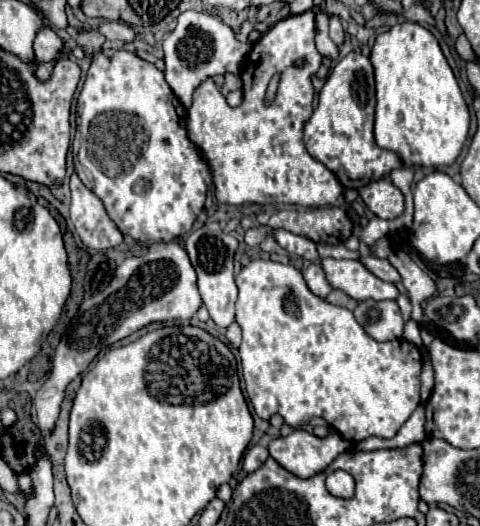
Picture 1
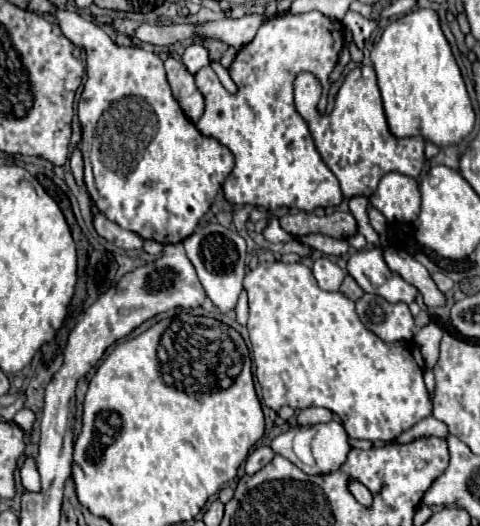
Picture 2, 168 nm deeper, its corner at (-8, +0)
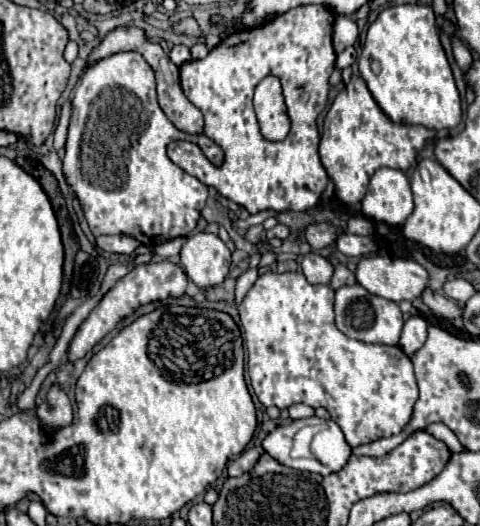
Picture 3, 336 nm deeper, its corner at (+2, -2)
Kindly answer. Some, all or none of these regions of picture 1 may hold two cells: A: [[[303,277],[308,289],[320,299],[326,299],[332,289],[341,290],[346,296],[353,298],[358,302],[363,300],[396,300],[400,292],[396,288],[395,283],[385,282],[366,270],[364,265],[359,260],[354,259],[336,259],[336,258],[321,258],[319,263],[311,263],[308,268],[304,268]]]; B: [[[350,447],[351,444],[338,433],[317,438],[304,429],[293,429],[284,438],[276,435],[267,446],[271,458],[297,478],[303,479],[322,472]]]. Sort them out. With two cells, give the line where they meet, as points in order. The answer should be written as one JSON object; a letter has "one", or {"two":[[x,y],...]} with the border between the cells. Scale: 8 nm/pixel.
{"A":{"two":[[320,262],[323,276],[332,288]]},"B":"one"}

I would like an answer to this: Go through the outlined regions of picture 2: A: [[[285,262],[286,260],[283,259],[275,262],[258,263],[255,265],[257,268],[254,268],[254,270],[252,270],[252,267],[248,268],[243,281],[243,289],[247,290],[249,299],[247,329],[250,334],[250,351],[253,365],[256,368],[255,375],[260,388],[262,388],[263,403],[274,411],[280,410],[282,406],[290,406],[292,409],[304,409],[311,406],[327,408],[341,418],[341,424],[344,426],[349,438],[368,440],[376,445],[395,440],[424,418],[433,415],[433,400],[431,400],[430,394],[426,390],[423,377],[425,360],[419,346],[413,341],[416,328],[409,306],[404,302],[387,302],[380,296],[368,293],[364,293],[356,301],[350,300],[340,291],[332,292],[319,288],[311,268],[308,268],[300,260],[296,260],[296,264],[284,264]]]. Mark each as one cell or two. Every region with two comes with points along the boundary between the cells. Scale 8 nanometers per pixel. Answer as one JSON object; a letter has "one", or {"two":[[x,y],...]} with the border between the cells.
{"A":{"two":[[355,301],[355,313],[359,321],[384,341],[412,340]]}}

